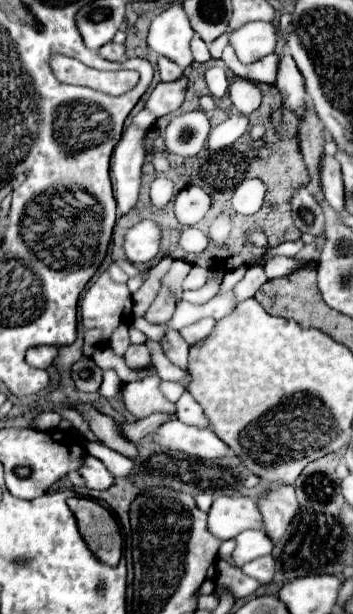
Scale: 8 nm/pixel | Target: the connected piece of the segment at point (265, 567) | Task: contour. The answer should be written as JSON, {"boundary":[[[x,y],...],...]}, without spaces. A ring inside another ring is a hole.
{"boundary":[[[262,556],[262,558],[258,558],[258,560],[248,562],[248,564],[244,566],[244,572],[246,572],[250,578],[258,580],[260,584],[270,584],[272,578],[274,578],[274,560],[272,560],[272,556]]]}

